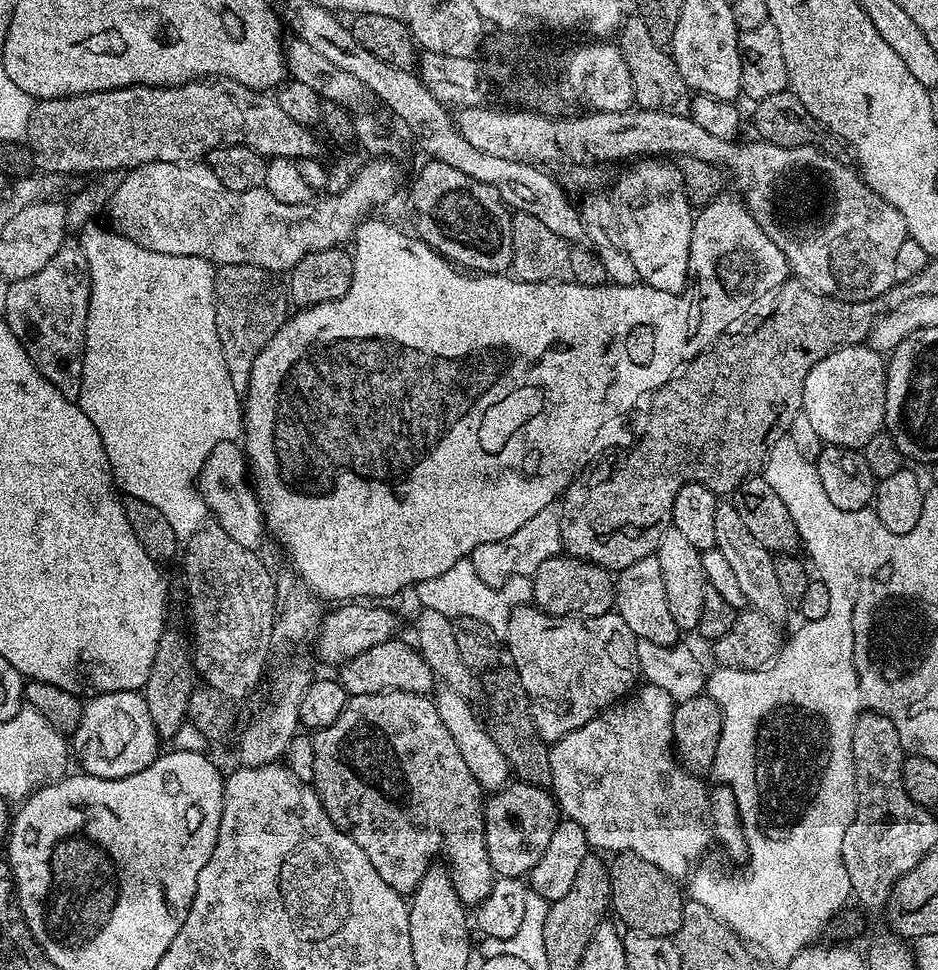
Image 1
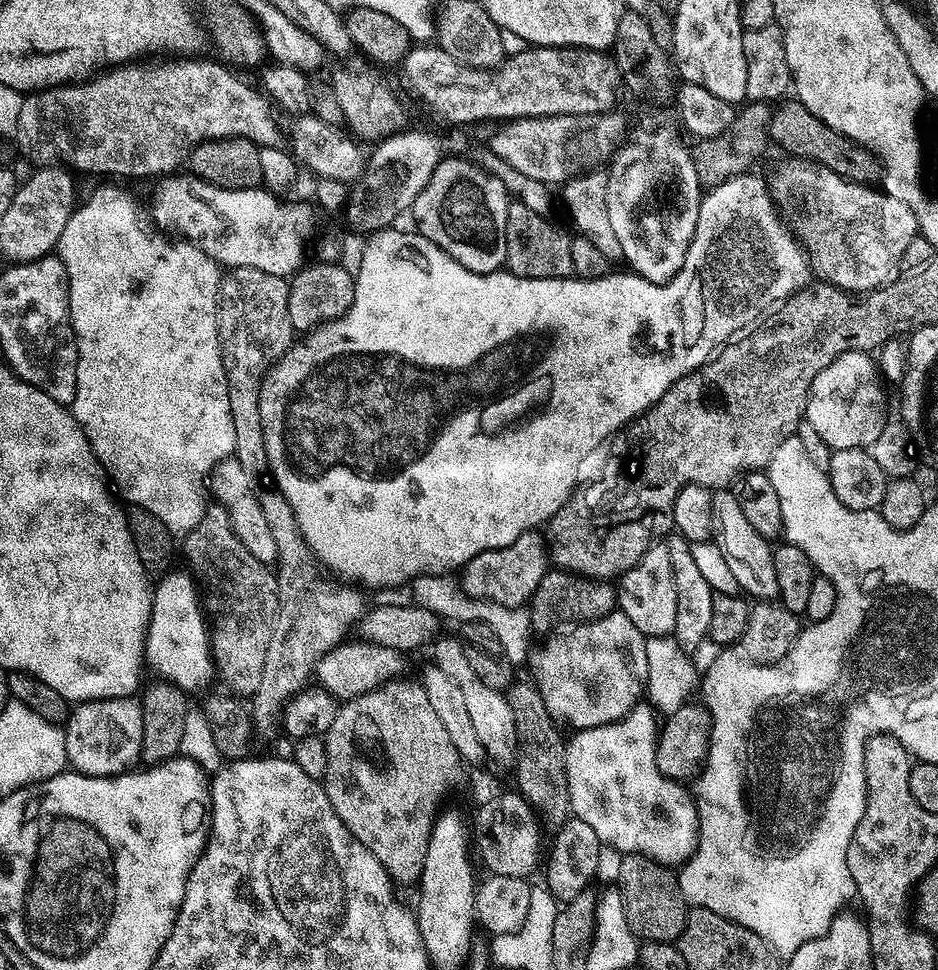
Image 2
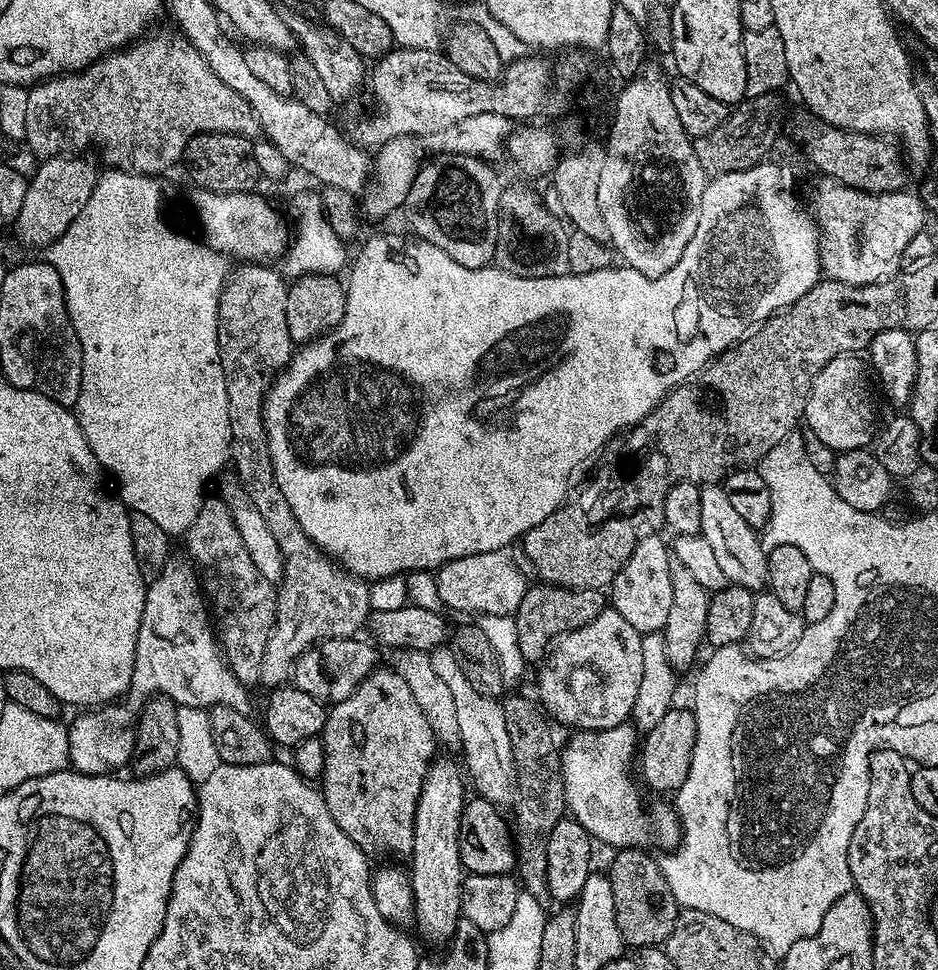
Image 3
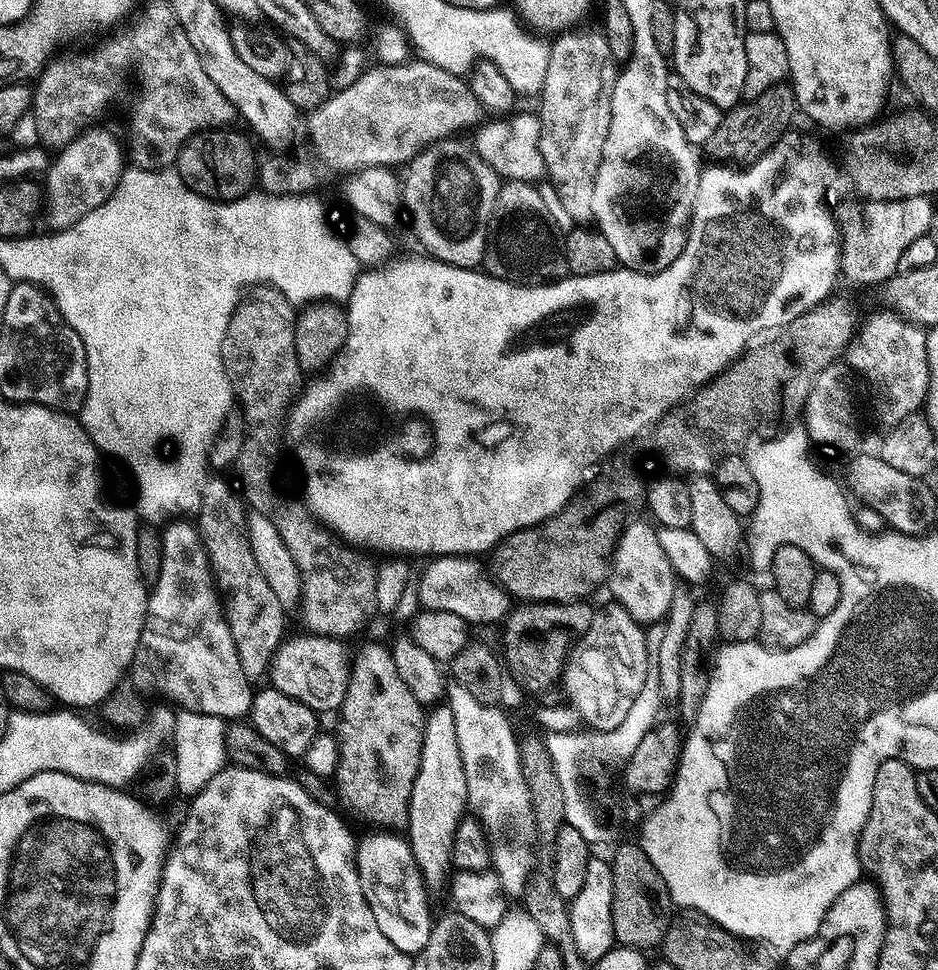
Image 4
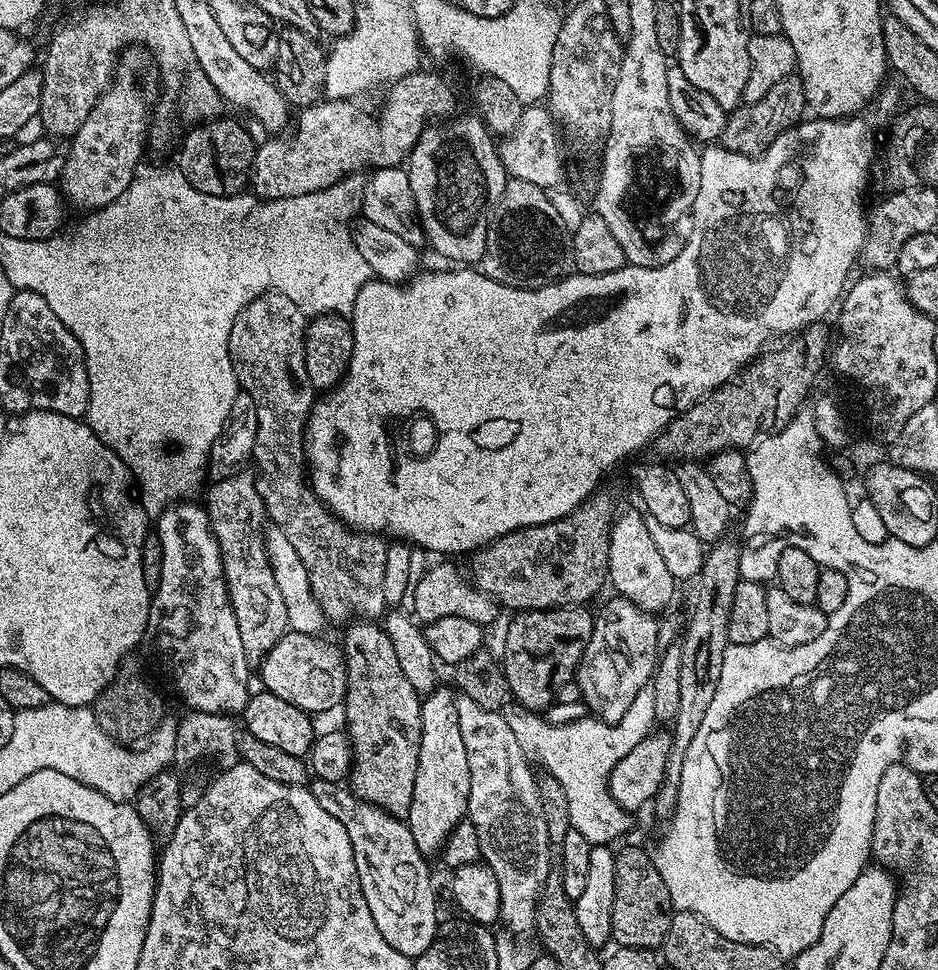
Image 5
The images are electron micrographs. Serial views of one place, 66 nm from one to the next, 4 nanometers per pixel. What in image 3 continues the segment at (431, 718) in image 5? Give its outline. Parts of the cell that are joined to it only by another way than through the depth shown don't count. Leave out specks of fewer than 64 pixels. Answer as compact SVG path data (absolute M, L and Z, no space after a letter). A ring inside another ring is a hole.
M437 759L422 786L416 807L416 842L410 858L414 924L428 940L451 940L462 919L466 871L459 860L459 832L466 795L462 772L461 776L454 761Z

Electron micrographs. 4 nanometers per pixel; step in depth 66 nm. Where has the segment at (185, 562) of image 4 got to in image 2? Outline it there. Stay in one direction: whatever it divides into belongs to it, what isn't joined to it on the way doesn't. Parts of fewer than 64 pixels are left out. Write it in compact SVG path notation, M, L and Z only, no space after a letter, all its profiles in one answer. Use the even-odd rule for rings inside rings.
M169 571L159 577L152 596L152 618L148 623L148 638L144 643L144 659L147 667L158 672L159 677L173 683L184 693L193 694L204 688L214 680L214 665L212 662L212 641L210 629L206 623L204 609L202 607L202 596L198 591L197 581L193 580L187 571Z

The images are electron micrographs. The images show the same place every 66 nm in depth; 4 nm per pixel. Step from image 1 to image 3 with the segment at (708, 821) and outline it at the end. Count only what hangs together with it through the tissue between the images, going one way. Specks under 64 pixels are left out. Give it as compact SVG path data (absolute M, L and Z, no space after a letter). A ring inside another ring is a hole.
M625 722L607 728L601 732L577 731L576 736L567 745L563 745L560 754L560 769L564 779L564 802L571 819L577 820L592 837L593 841L604 844L613 844L613 849L642 848L647 849L648 844L657 844L660 850L672 850L682 840L682 825L679 815L671 807L660 804L652 813L644 809L640 796L636 793L636 784L632 781L632 759L638 756L637 729L631 723Z

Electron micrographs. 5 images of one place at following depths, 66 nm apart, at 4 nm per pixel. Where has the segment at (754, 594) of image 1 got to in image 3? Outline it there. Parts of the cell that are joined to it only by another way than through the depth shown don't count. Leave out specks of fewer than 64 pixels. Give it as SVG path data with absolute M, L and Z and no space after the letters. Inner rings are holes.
M706 484L700 489L702 498L702 526L700 535L710 542L710 550L718 557L718 566L726 574L729 585L737 588L749 588L756 594L768 584L768 552L766 551L757 529L751 528L734 510L734 502L730 502L727 487L720 484Z

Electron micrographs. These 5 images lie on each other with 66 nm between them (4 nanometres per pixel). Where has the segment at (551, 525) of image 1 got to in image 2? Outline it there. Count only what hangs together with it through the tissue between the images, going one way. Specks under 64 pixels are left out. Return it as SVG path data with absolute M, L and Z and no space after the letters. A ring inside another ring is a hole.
M536 530L523 532L518 538L504 548L483 551L468 560L462 570L464 580L462 587L468 595L481 600L488 600L502 604L512 609L524 605L531 599L538 582L548 571L550 554L547 550L545 537Z

